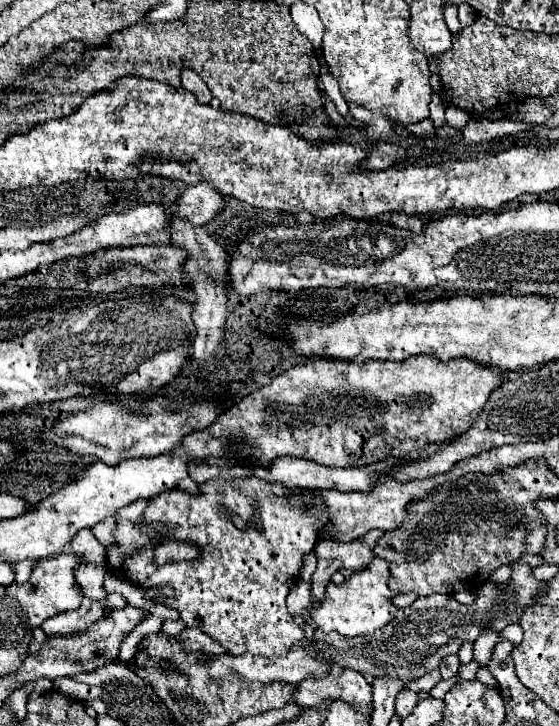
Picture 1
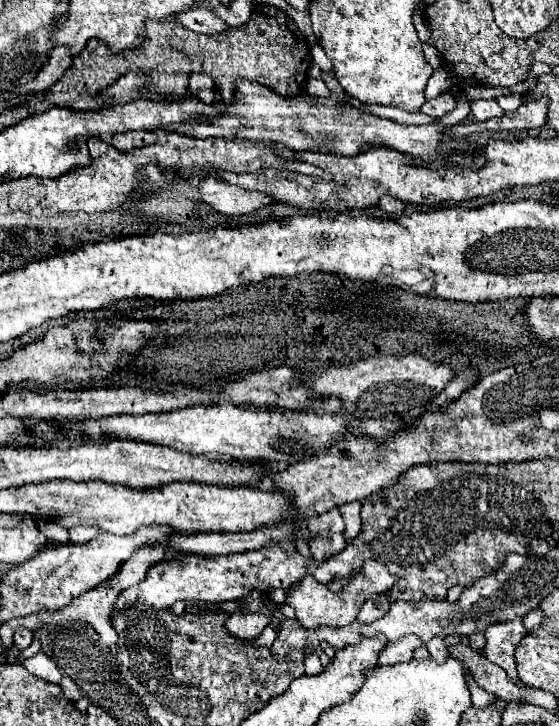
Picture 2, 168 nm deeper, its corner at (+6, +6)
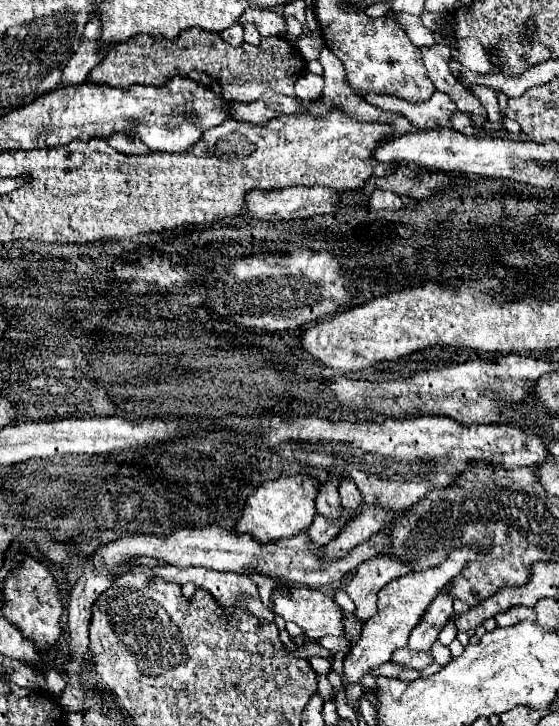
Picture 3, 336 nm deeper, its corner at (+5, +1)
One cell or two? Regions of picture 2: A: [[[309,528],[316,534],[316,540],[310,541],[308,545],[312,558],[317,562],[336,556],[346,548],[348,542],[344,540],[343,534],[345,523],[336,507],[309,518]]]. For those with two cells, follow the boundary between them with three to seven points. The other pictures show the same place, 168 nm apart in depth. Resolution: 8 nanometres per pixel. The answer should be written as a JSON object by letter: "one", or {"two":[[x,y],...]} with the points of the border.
{"A":"one"}

